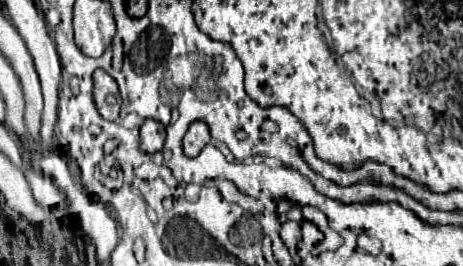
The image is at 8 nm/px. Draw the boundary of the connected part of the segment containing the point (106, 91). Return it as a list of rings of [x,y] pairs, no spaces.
[[[104,69],[94,71],[94,103],[98,107],[98,113],[104,119],[108,119],[108,121],[118,119],[122,99],[120,99],[116,81]]]

